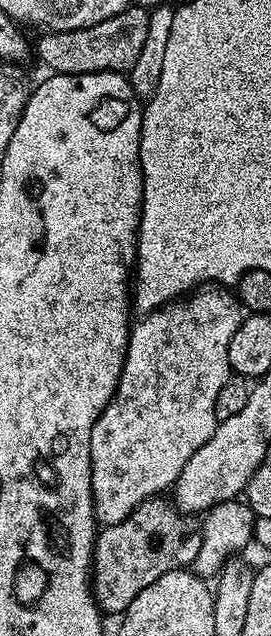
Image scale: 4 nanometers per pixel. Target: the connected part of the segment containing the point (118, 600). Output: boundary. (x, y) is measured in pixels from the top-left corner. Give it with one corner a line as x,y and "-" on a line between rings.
168,499
145,500
123,522
104,525
93,543
91,587
102,613
123,614
135,594
147,590
151,582
176,568
188,569
199,554
201,524
192,515
181,512

